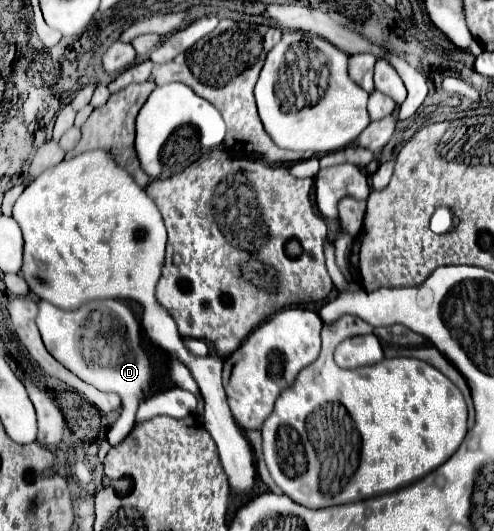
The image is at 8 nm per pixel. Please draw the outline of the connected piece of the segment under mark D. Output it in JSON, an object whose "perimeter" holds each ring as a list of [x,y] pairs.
{"perimeter":[[[93,300],[77,310],[61,310],[49,302],[41,302],[37,326],[43,344],[53,358],[95,388],[103,392],[117,392],[121,396],[123,410],[111,426],[107,440],[111,446],[123,442],[135,426],[137,406],[145,396],[149,396],[153,382],[151,360],[141,344],[141,326],[137,324],[131,308],[121,300]]]}

